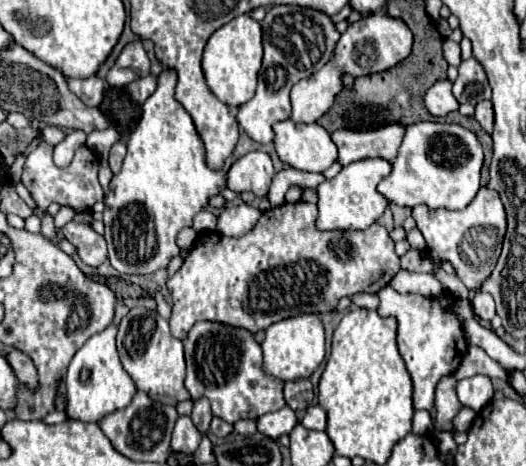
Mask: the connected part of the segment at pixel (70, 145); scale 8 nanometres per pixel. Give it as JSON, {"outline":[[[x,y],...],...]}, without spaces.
{"outline":[[[73,130],[71,134],[67,134],[67,138],[55,146],[55,154],[53,154],[53,156],[55,156],[55,162],[57,162],[61,168],[67,168],[69,162],[73,160],[75,150],[77,150],[81,144],[85,144],[85,140],[87,140],[87,134],[81,132],[81,130]]]}

